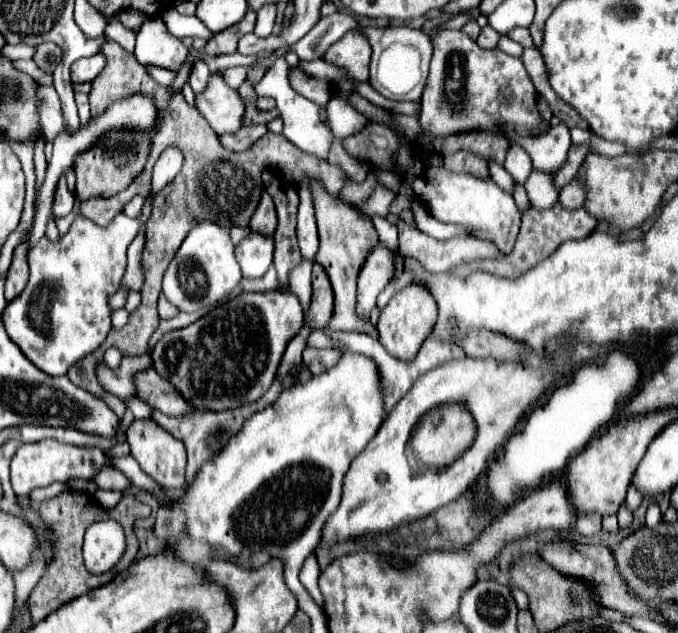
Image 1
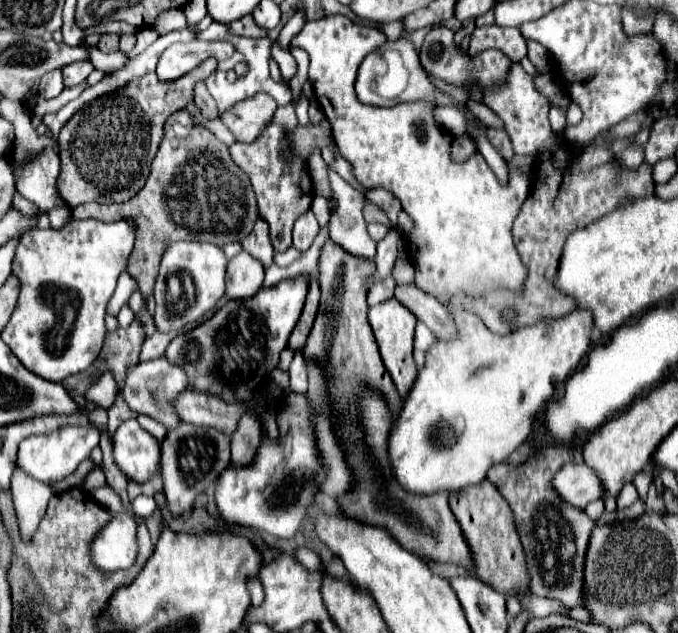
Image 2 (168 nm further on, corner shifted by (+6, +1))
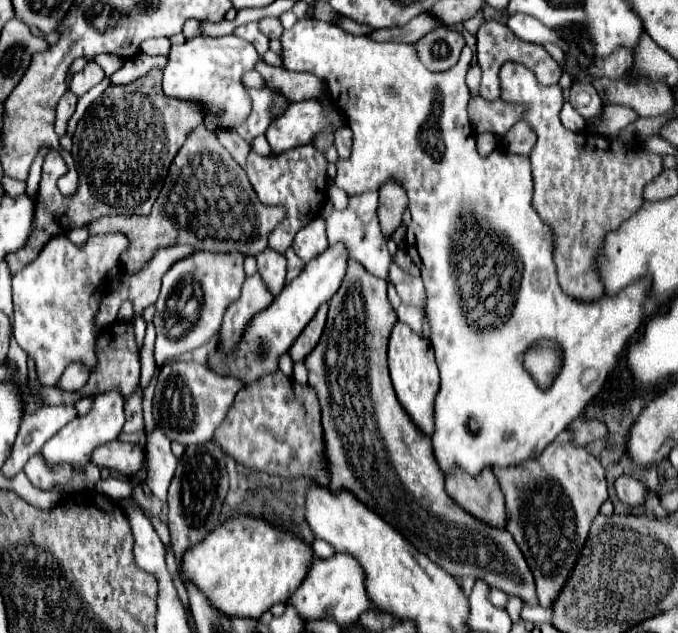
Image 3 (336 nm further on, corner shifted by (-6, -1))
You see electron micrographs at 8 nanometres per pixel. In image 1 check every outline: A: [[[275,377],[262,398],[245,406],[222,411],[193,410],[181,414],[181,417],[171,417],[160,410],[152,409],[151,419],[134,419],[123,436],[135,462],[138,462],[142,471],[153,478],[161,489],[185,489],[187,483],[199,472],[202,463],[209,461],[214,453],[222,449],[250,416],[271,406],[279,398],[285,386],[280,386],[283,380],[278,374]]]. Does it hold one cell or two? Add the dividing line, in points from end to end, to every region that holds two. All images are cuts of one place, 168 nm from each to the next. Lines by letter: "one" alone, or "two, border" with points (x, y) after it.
A: two, border (151, 419), (167, 429), (185, 446), (185, 480), (187, 482)

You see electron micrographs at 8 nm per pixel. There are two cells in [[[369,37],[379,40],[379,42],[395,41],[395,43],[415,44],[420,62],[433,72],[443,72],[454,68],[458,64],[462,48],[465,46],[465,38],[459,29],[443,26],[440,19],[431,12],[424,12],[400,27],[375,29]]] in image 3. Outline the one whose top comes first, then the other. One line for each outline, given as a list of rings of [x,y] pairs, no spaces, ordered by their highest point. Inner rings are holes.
[[[424,12],[400,27],[375,29],[369,37],[379,42],[395,41],[395,43],[415,44],[424,35],[437,30],[440,26],[443,26],[440,19],[431,12]]]
[[[440,26],[415,43],[419,59],[429,71],[443,72],[454,68],[461,57],[465,38],[458,28]]]

